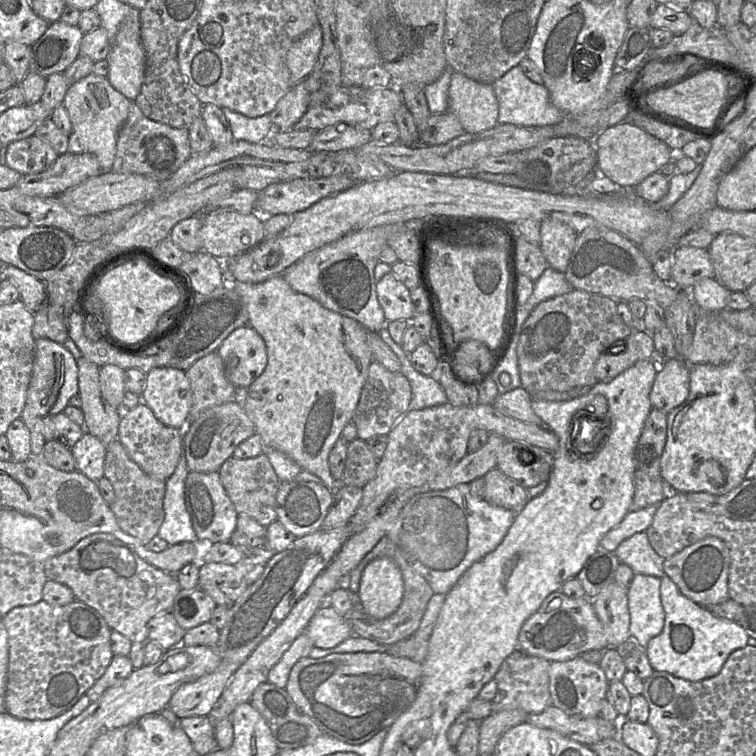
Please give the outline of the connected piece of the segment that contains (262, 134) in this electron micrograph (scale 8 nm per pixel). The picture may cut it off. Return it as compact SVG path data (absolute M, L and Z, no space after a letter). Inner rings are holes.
M227 108L223 109L223 111L235 140L260 143L264 142L274 131L269 114L250 118Z

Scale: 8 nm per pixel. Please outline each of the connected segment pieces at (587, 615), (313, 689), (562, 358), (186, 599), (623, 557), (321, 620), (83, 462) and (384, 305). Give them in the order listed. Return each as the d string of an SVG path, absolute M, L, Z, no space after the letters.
M561 591L551 593L538 611L522 625L518 636L518 649L530 656L550 662L569 661L589 650L609 647L603 627L589 598L570 598Z
M385 650L370 653L358 652L331 654L318 659L312 659L309 657L300 659L291 669L285 690L287 691L295 705L316 724L316 726L321 730L322 734L326 734L347 744L360 745L370 740L381 730L388 729L410 707L410 705L416 698L421 675L421 663L415 662L408 658L395 657Z
M578 289L539 303L524 322L517 343L521 387L529 394L537 394L598 383L594 367L599 356L613 343L641 328L640 323L631 327L623 322L617 313L617 303L612 298Z
M201 588L180 589L171 608L179 626L187 631L209 622L217 604Z
M646 531L635 533L624 540L614 551L621 563L628 565L635 574L662 578L664 560L652 548Z
M327 603L315 613L305 632L313 645L322 649L334 648L353 635L346 617Z
M85 432L71 448L76 470L93 482L104 477L107 446L97 437Z
M392 272L385 274L376 282L376 293L387 322L410 322L416 315L410 290Z

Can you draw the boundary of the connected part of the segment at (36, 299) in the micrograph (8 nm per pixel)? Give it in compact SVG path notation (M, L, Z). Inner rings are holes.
M3 265L3 276L15 284L27 309L37 312L46 301L45 282L10 265Z

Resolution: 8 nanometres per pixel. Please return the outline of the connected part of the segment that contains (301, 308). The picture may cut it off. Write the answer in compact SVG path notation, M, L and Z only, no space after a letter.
M282 275L274 276L261 283L245 283L229 280L229 285L240 296L247 309L249 316L247 325L254 328L260 334L267 349L267 365L264 371L246 390L242 391L241 395L241 404L254 424L255 434L260 436L265 446L265 451L266 449L276 449L283 452L303 470L307 470L319 477L323 484L334 492L340 482L337 482L330 472L329 454L336 441L341 437L343 428L353 419L367 377L368 367L373 361L372 350L367 341L368 331L356 320L331 311L315 299L294 291Z

